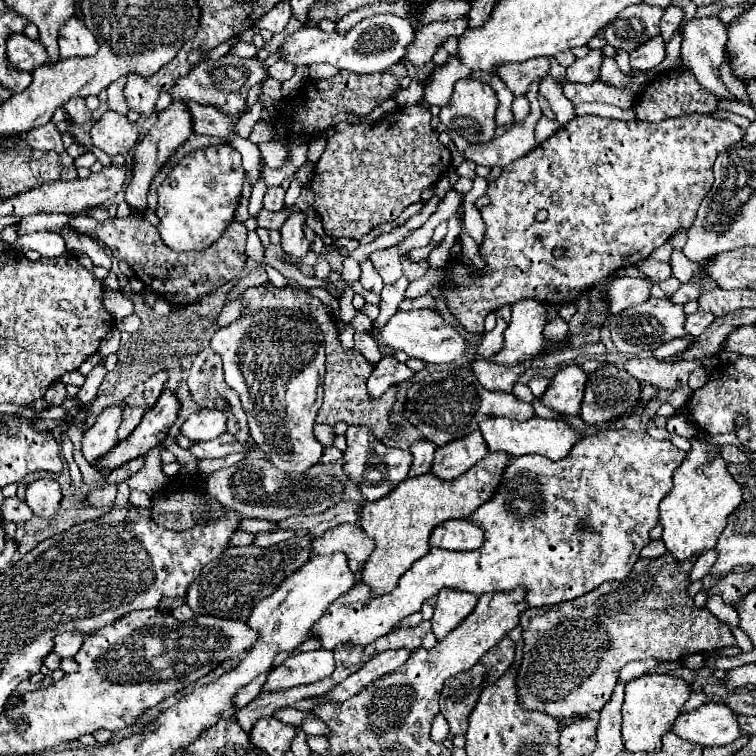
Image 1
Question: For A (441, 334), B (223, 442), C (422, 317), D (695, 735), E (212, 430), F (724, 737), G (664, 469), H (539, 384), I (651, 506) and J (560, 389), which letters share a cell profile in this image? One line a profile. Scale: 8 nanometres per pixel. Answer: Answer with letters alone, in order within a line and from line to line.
A C
B
D F
E
G I
H
J

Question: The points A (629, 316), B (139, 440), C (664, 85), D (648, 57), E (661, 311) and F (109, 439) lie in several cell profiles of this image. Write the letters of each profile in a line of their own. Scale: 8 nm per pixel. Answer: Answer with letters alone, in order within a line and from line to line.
A E
B
C
D
F

